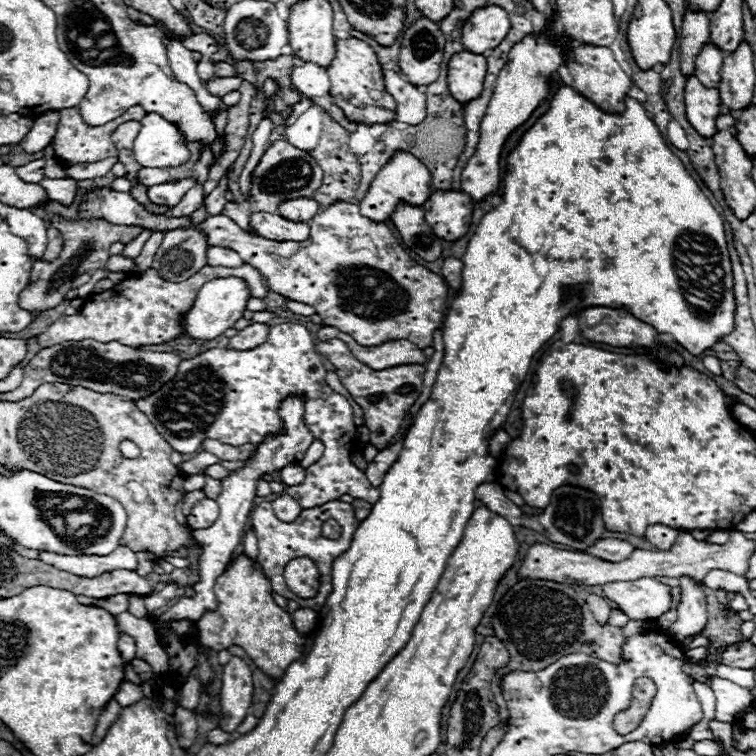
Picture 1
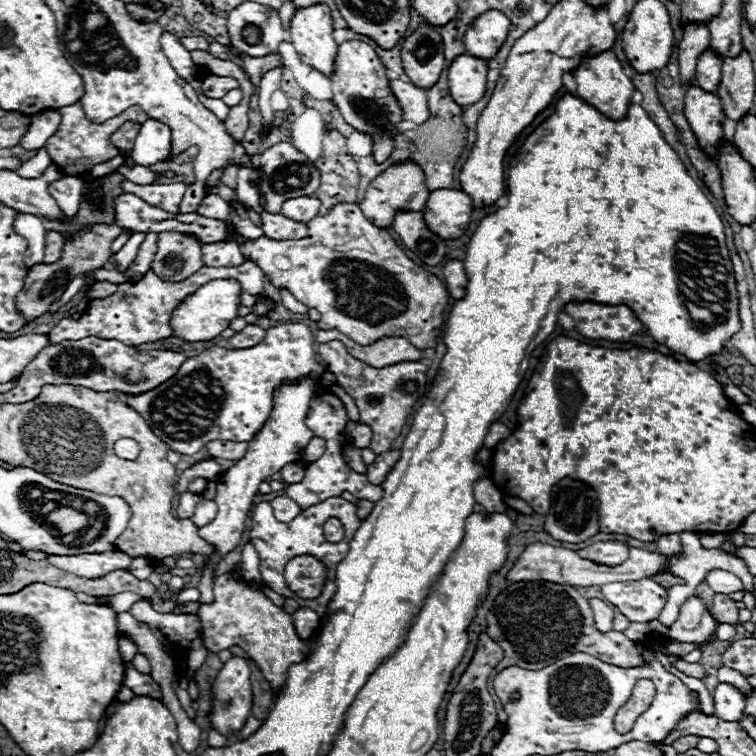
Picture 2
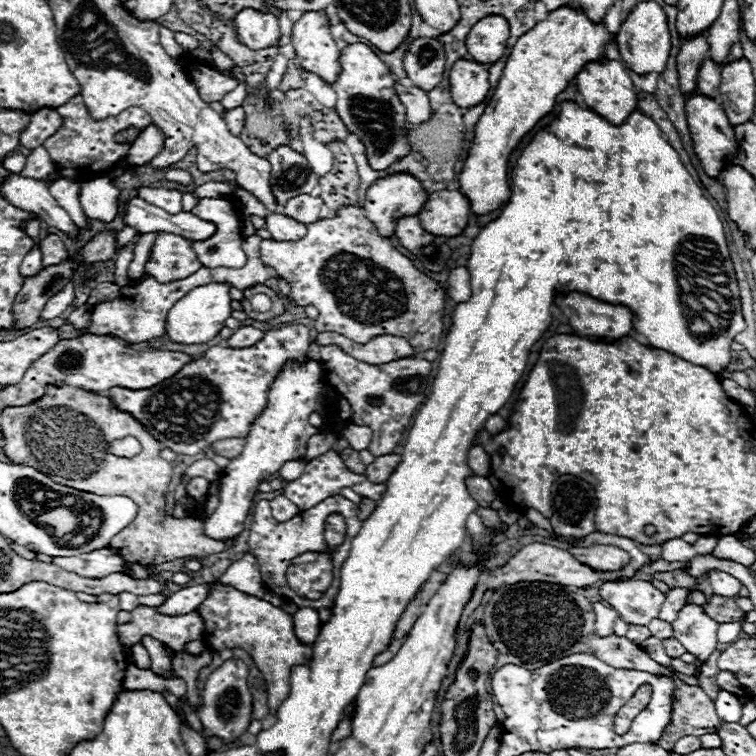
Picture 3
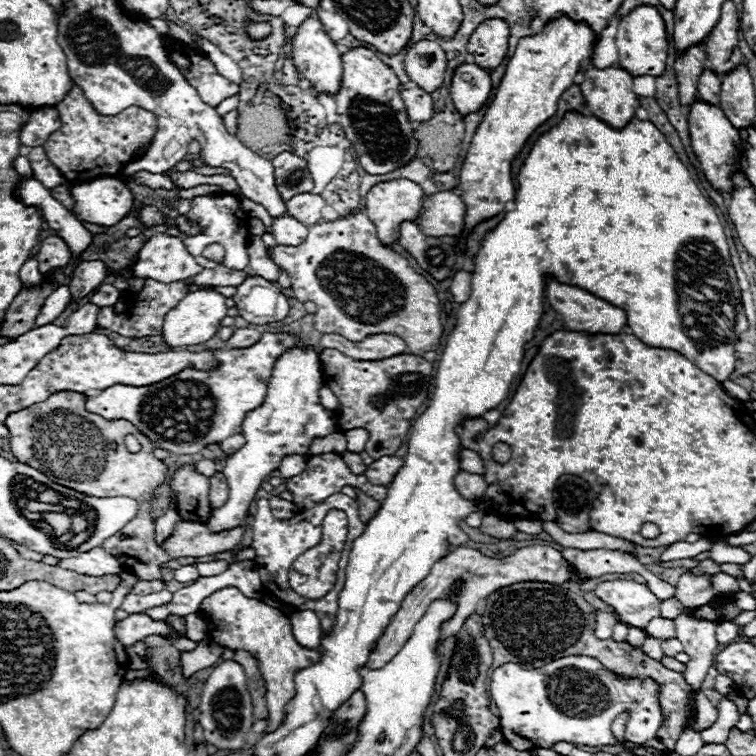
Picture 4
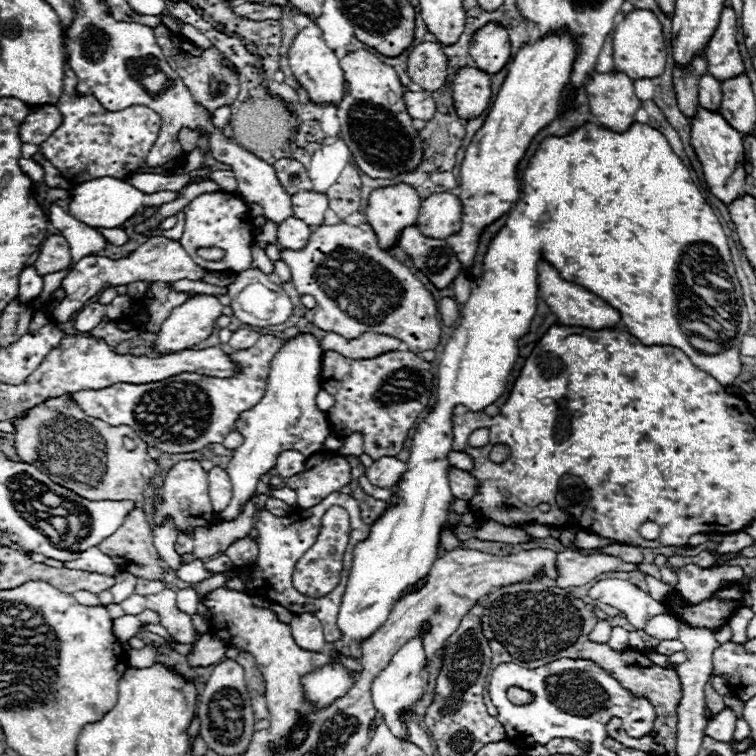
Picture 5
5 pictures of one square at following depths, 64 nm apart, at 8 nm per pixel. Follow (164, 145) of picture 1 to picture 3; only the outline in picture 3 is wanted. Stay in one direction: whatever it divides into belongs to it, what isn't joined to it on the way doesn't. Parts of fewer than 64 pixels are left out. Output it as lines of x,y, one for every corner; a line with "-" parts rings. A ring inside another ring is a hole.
150,124
140,132
136,142
132,144
132,148
126,156
126,162
132,166
144,166
154,156
158,156
162,152
162,148
164,148
164,134
158,126

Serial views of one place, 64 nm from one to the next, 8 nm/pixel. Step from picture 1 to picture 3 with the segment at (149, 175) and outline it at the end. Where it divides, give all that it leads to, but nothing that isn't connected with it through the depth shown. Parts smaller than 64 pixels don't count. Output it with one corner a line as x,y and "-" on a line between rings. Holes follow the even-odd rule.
169,169
164,174
167,180
180,183
182,185
189,185
193,181
193,177
185,170

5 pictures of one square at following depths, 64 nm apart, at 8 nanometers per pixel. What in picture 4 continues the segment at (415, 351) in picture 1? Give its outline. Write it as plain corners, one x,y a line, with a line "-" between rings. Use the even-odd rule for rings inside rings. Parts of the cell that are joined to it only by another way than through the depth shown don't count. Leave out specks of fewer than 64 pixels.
324,334
320,344
322,348
336,348
356,360
382,360
408,352
406,342
392,334
372,334
362,342
350,342
340,334

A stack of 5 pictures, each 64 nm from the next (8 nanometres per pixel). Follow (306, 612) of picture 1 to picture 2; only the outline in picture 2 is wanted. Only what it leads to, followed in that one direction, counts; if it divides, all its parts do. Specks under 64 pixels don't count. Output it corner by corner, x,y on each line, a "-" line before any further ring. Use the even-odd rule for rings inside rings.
298,608
292,614
292,620
294,620
294,628
296,628
296,632
298,632
298,636
302,640
312,638
316,628
318,628
318,624
320,624
320,616
310,608

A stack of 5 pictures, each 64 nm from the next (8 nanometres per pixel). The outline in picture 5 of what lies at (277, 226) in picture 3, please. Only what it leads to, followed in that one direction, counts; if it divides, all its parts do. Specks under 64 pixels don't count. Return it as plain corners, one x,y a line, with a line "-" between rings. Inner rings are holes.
290,216
278,224
278,244
290,250
300,250
306,246
310,238
310,226
306,226
300,218

